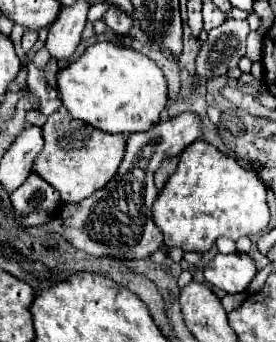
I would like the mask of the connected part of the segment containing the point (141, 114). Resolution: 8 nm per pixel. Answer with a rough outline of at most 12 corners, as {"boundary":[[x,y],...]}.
{"boundary":[[96,42],[56,76],[72,118],[144,132],[166,78],[144,54]]}

